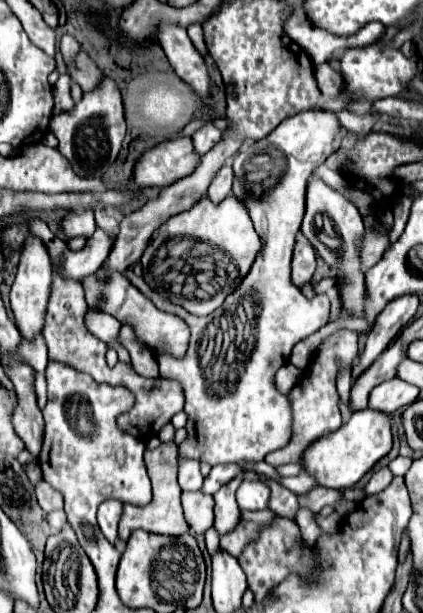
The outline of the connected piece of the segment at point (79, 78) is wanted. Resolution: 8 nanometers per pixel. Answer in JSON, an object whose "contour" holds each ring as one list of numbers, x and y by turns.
{"contour":[[82,50,74,56,74,62,68,64,68,74,76,84,82,86,84,92,96,88,100,84,100,80,102,80,102,72,96,66,96,62,90,60,88,54,82,52]]}

